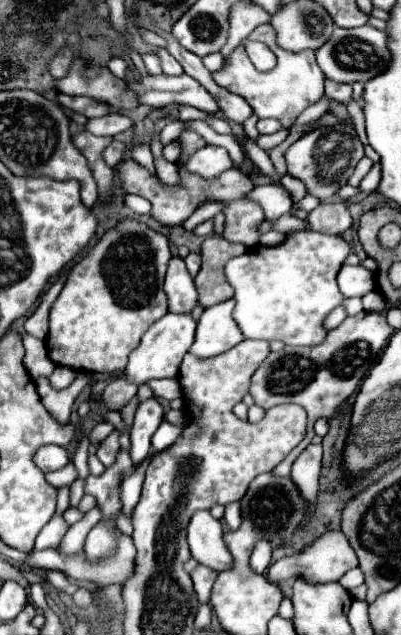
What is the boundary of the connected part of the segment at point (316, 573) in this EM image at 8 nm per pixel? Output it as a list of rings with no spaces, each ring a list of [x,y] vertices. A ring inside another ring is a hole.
[[[328,530],[324,534],[320,534],[312,544],[308,544],[304,550],[292,554],[292,556],[284,556],[278,562],[274,562],[268,570],[268,580],[270,582],[280,582],[286,578],[304,578],[308,584],[326,584],[326,582],[338,582],[348,570],[358,566],[358,558],[354,548],[350,546],[346,534],[342,534],[340,530]]]

